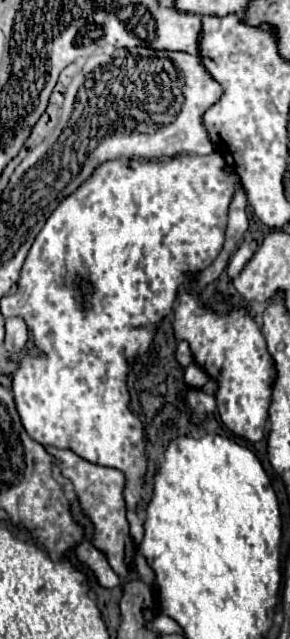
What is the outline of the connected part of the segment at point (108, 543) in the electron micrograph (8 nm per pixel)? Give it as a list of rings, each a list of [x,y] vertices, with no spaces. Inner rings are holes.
[[[47,446],[47,450],[57,458],[59,464],[63,464],[63,474],[67,478],[71,478],[75,492],[79,496],[81,508],[89,514],[89,518],[95,524],[95,546],[105,554],[107,562],[111,564],[111,568],[115,570],[117,576],[127,578],[131,572],[131,564],[133,564],[133,544],[131,544],[131,536],[129,536],[129,522],[127,522],[127,508],[125,508],[125,500],[123,500],[123,488],[125,488],[125,474],[117,468],[107,468],[107,466],[99,466],[93,462],[83,460],[81,456],[77,456],[71,450],[59,450],[59,448],[51,448]]]

